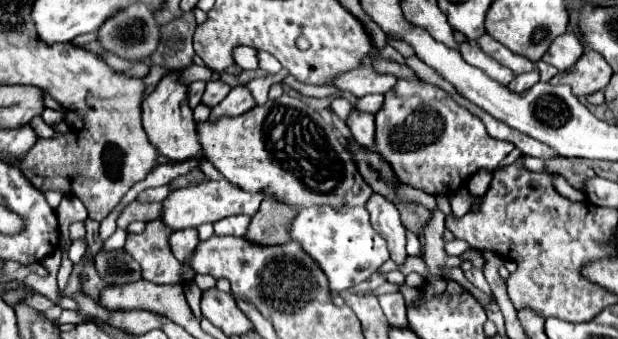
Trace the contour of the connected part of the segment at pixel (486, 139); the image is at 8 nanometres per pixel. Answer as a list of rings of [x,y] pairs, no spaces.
[[[398,79],[394,89],[384,93],[384,107],[376,113],[376,149],[404,185],[450,197],[478,169],[494,171],[514,145],[492,139],[480,117],[458,105],[446,91],[420,79]]]

